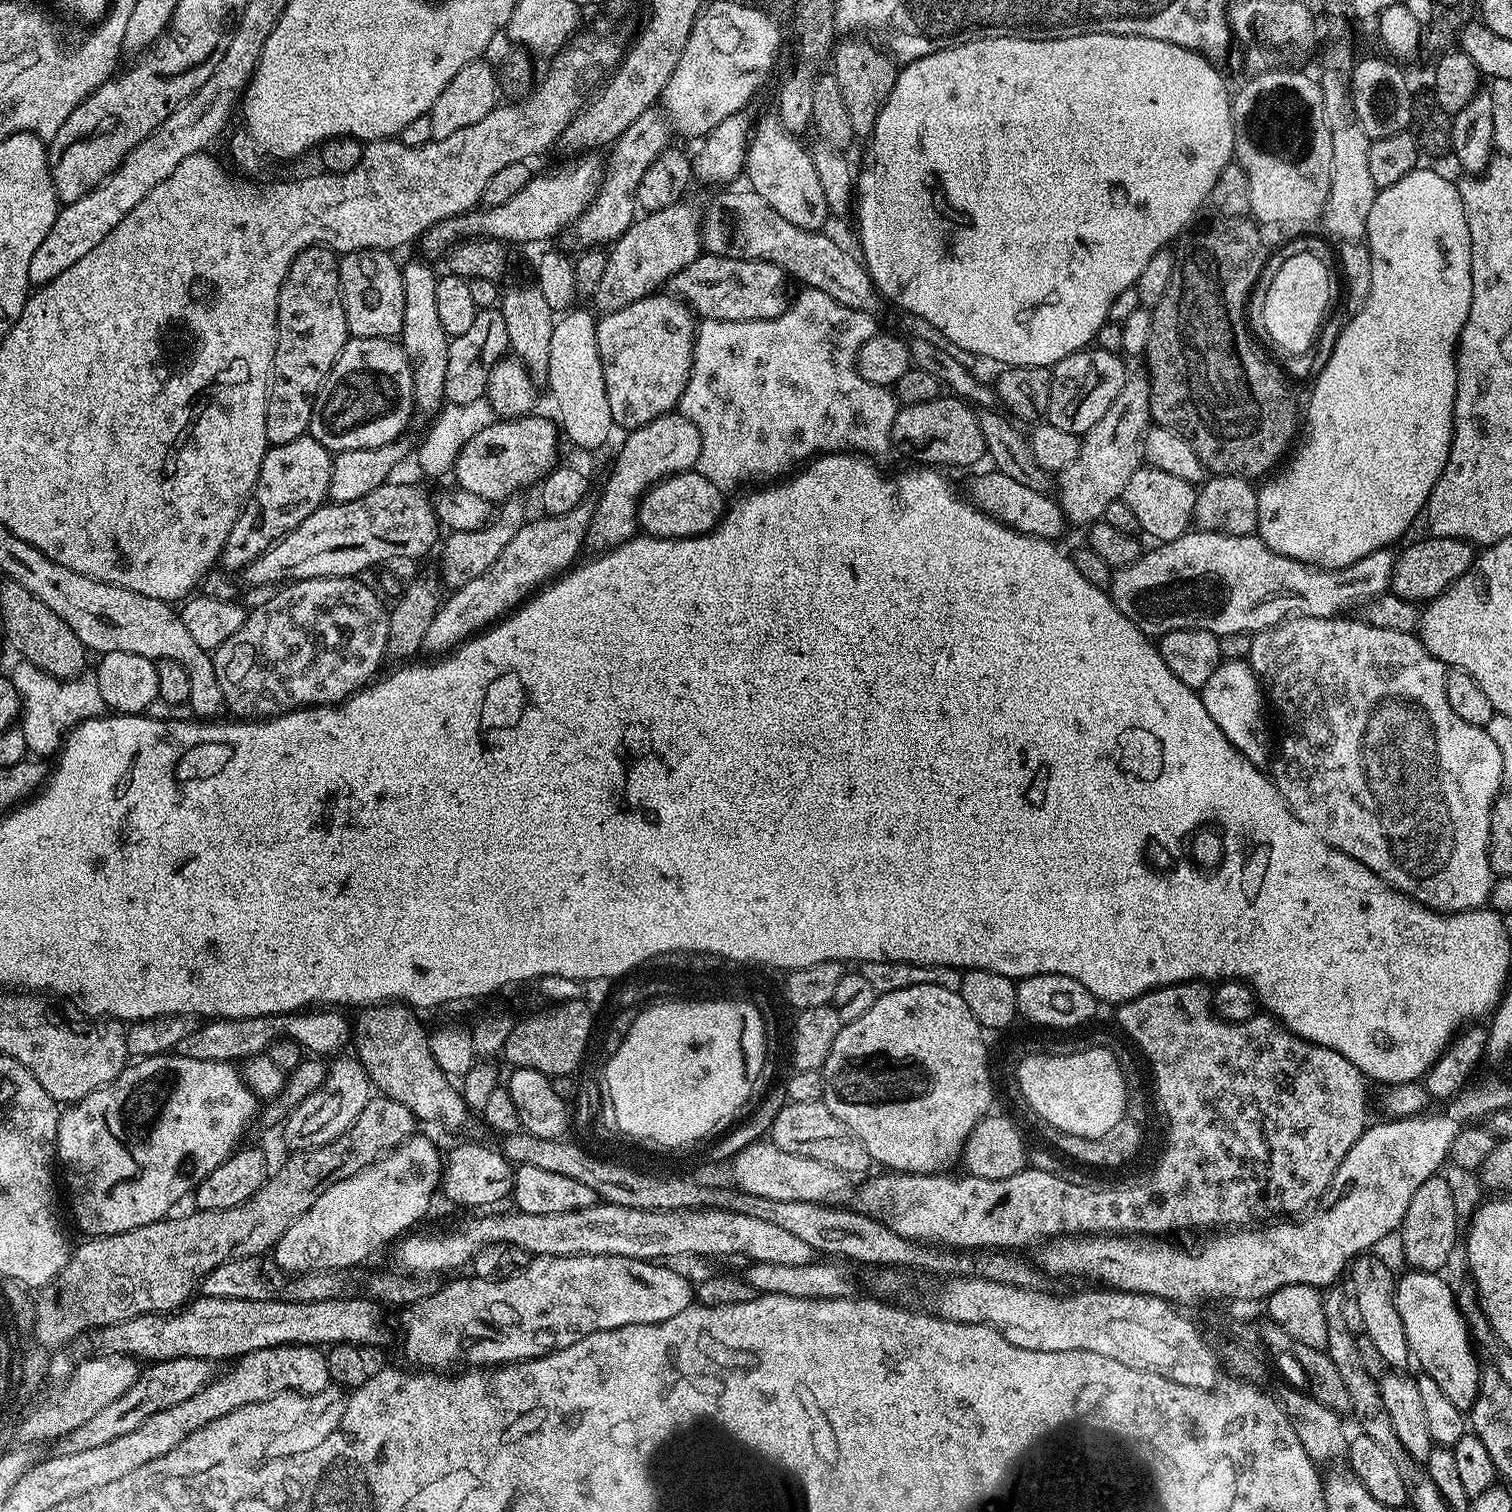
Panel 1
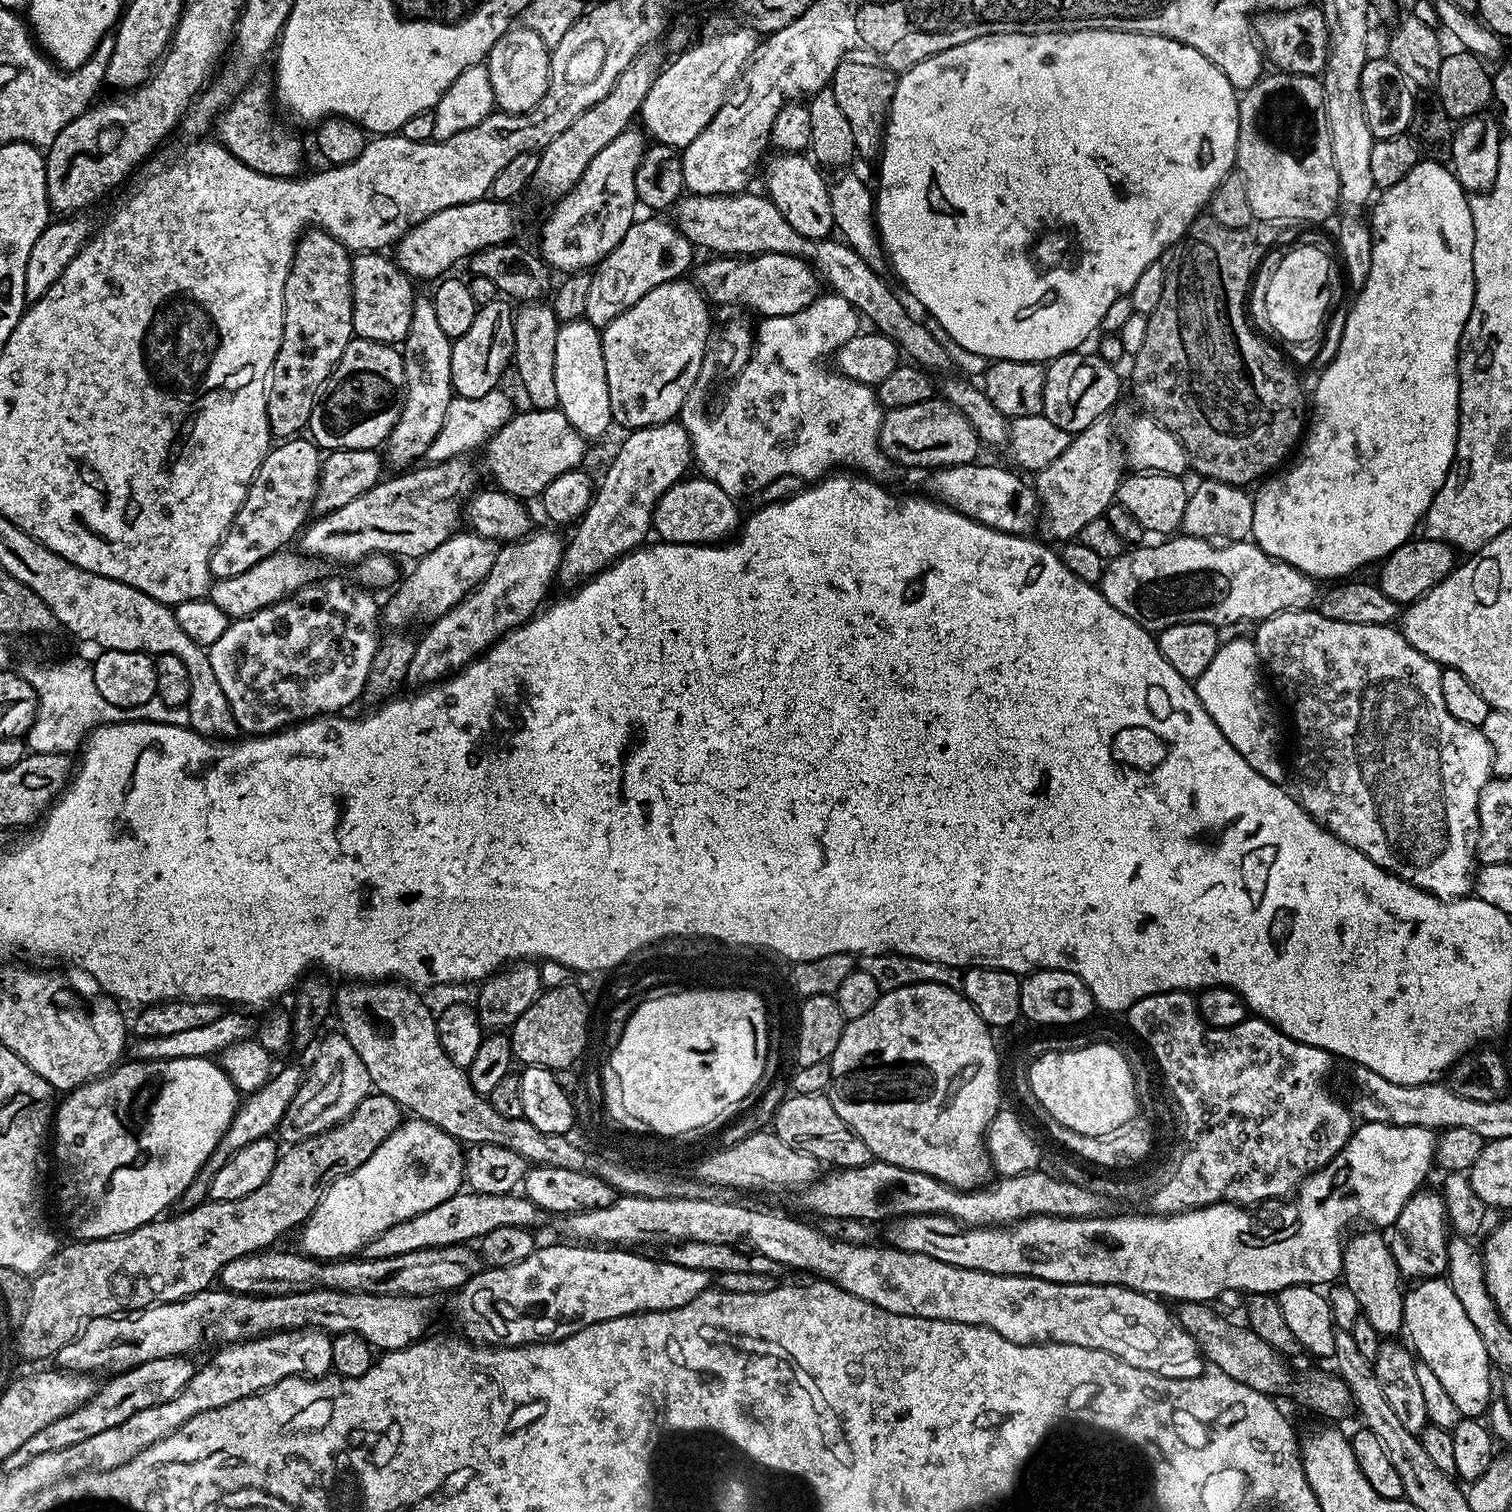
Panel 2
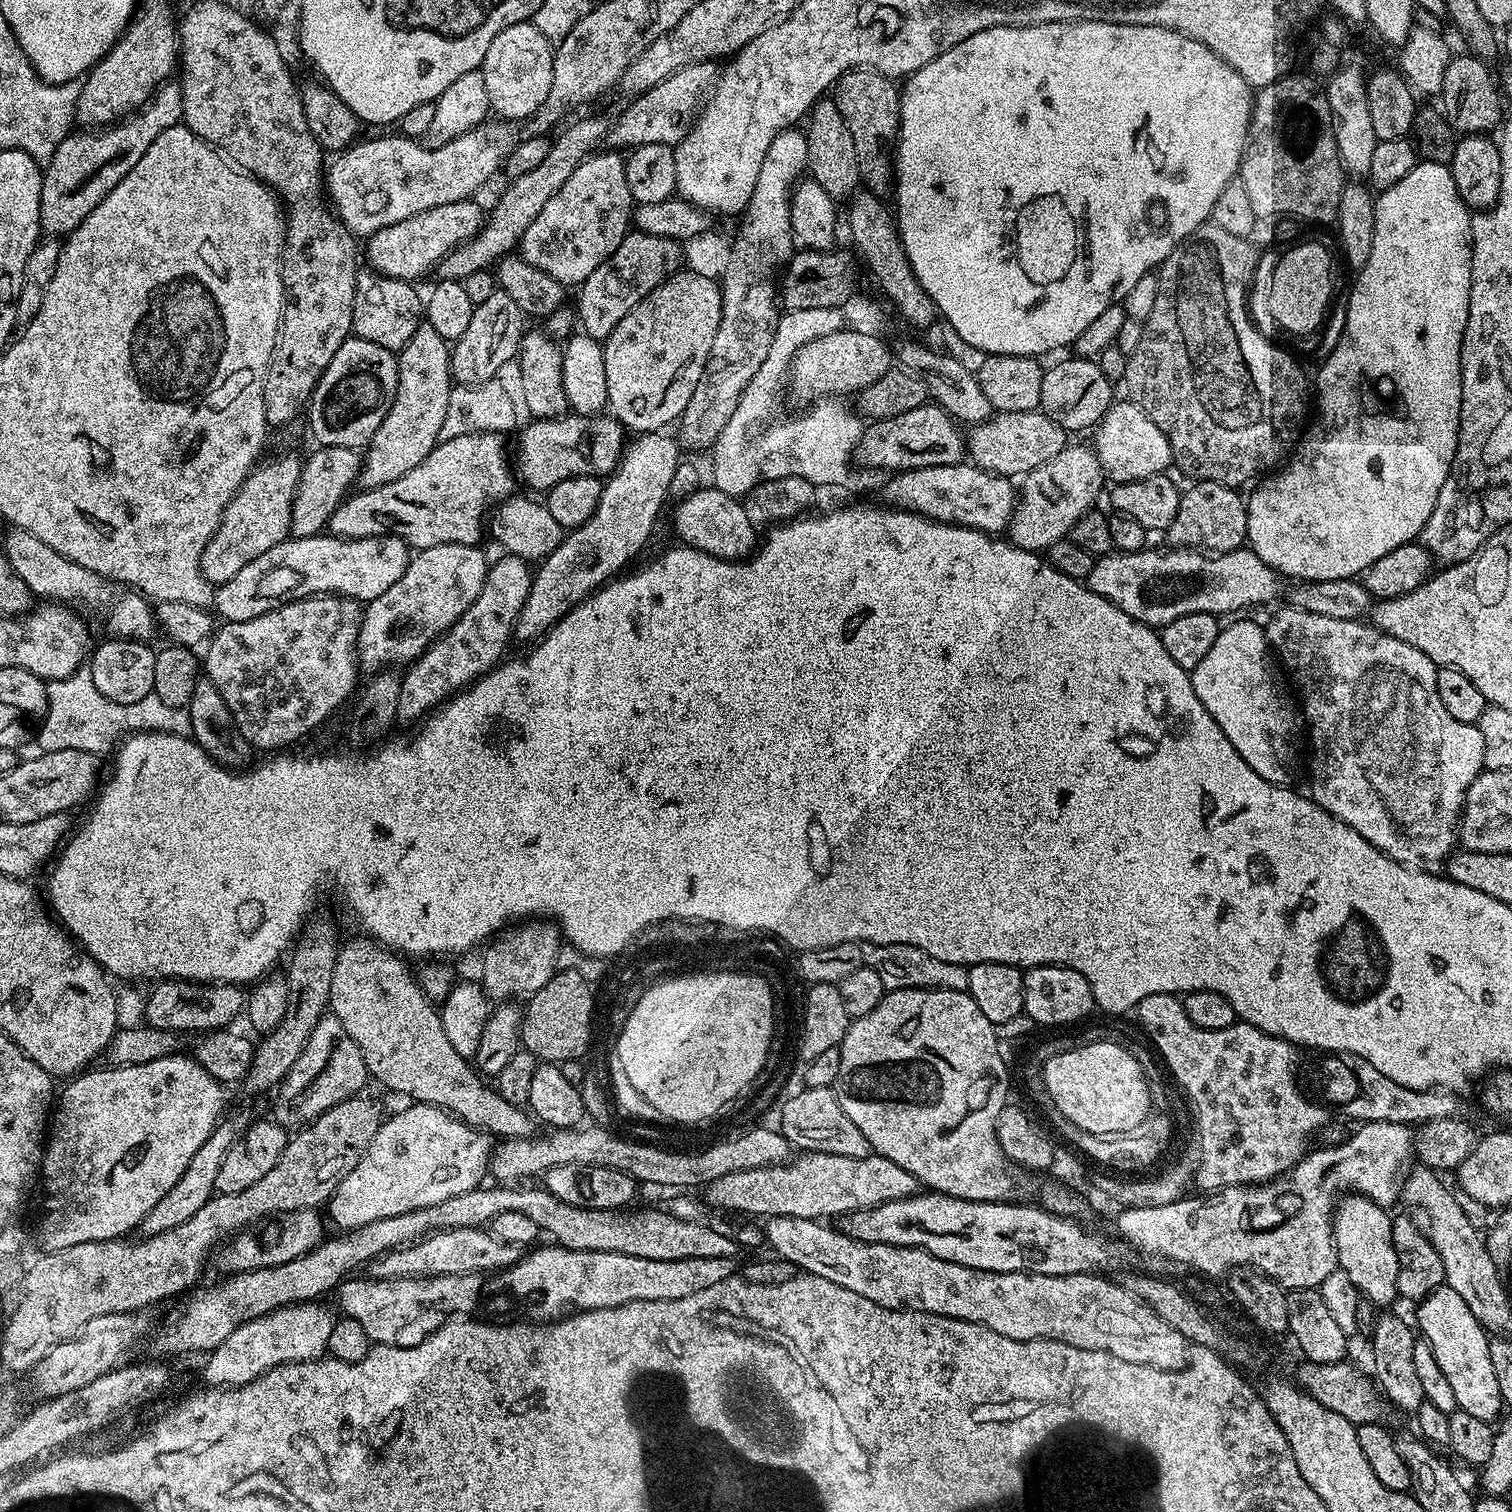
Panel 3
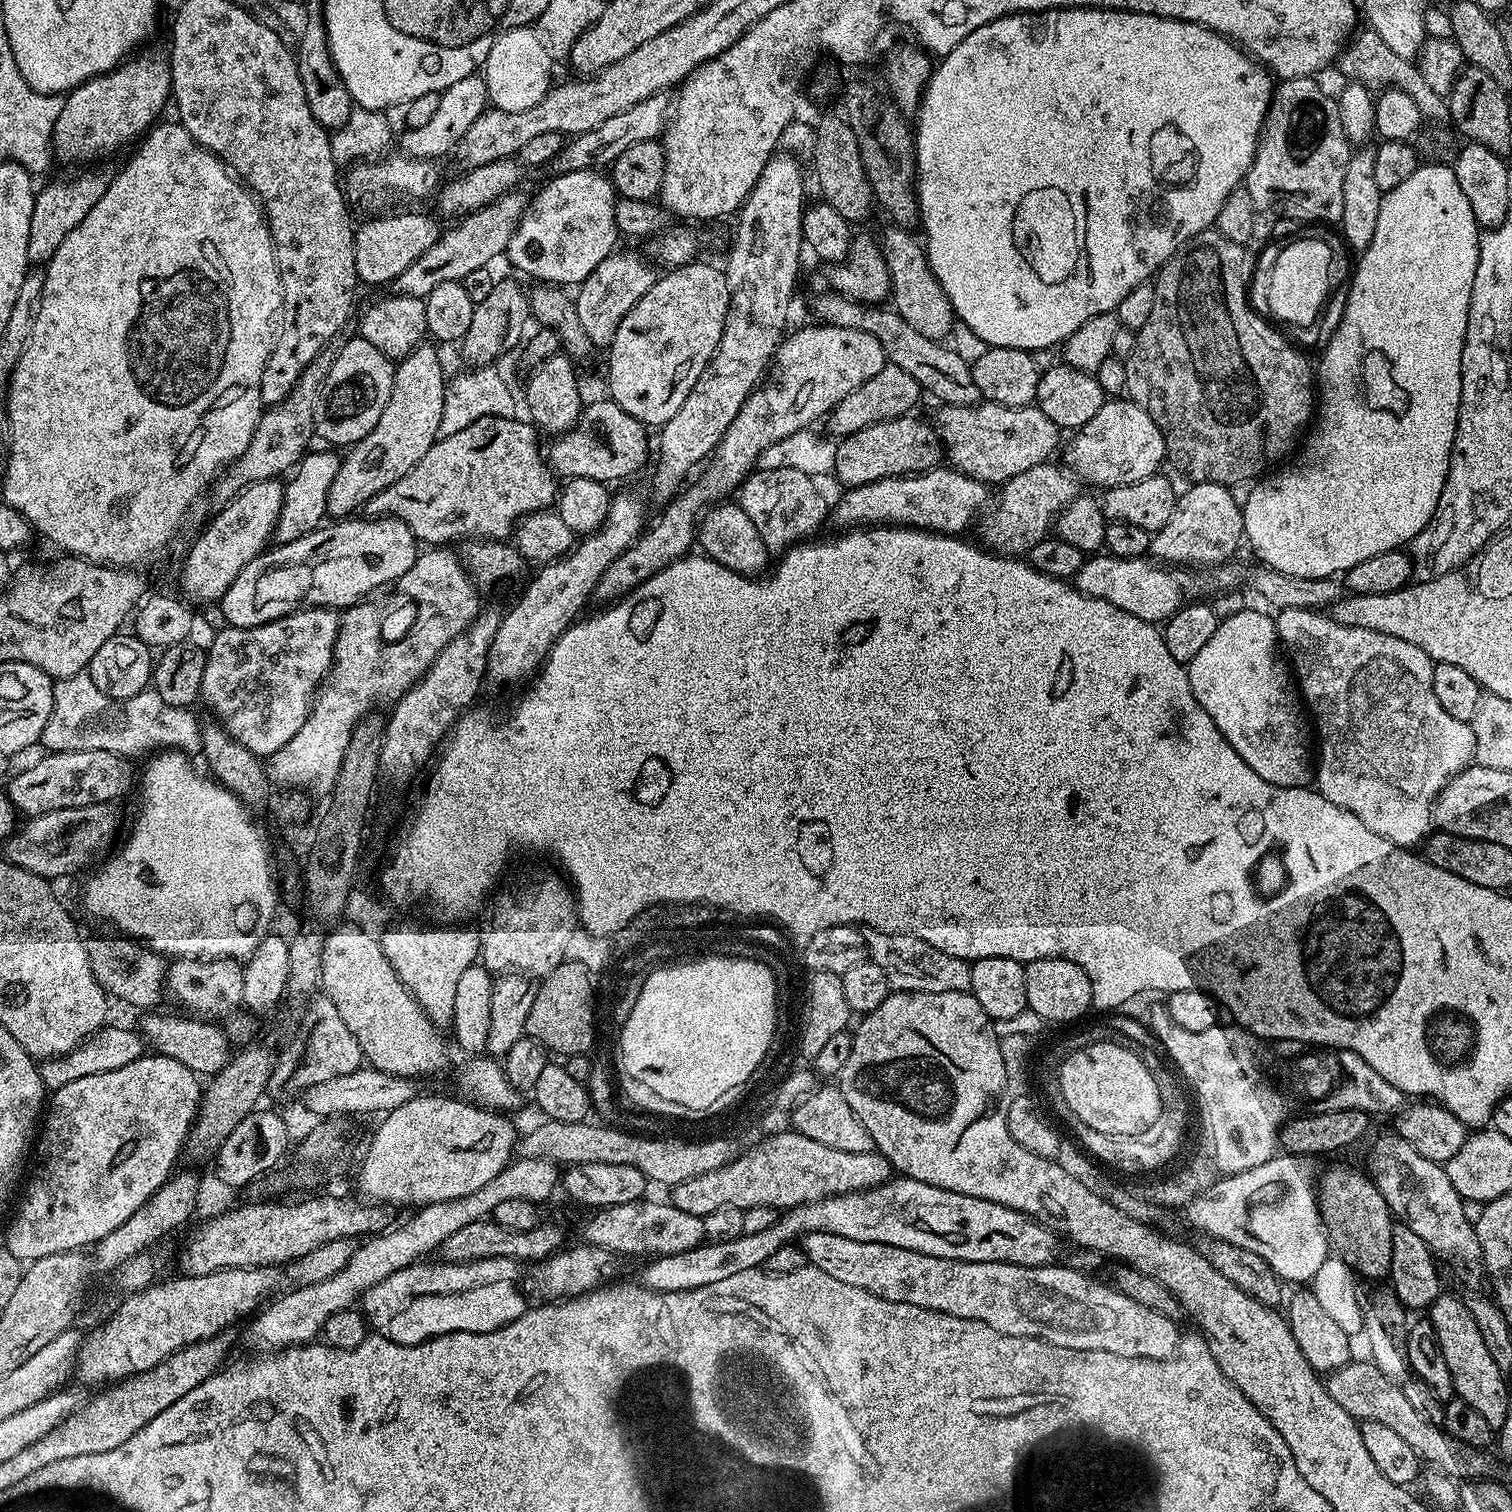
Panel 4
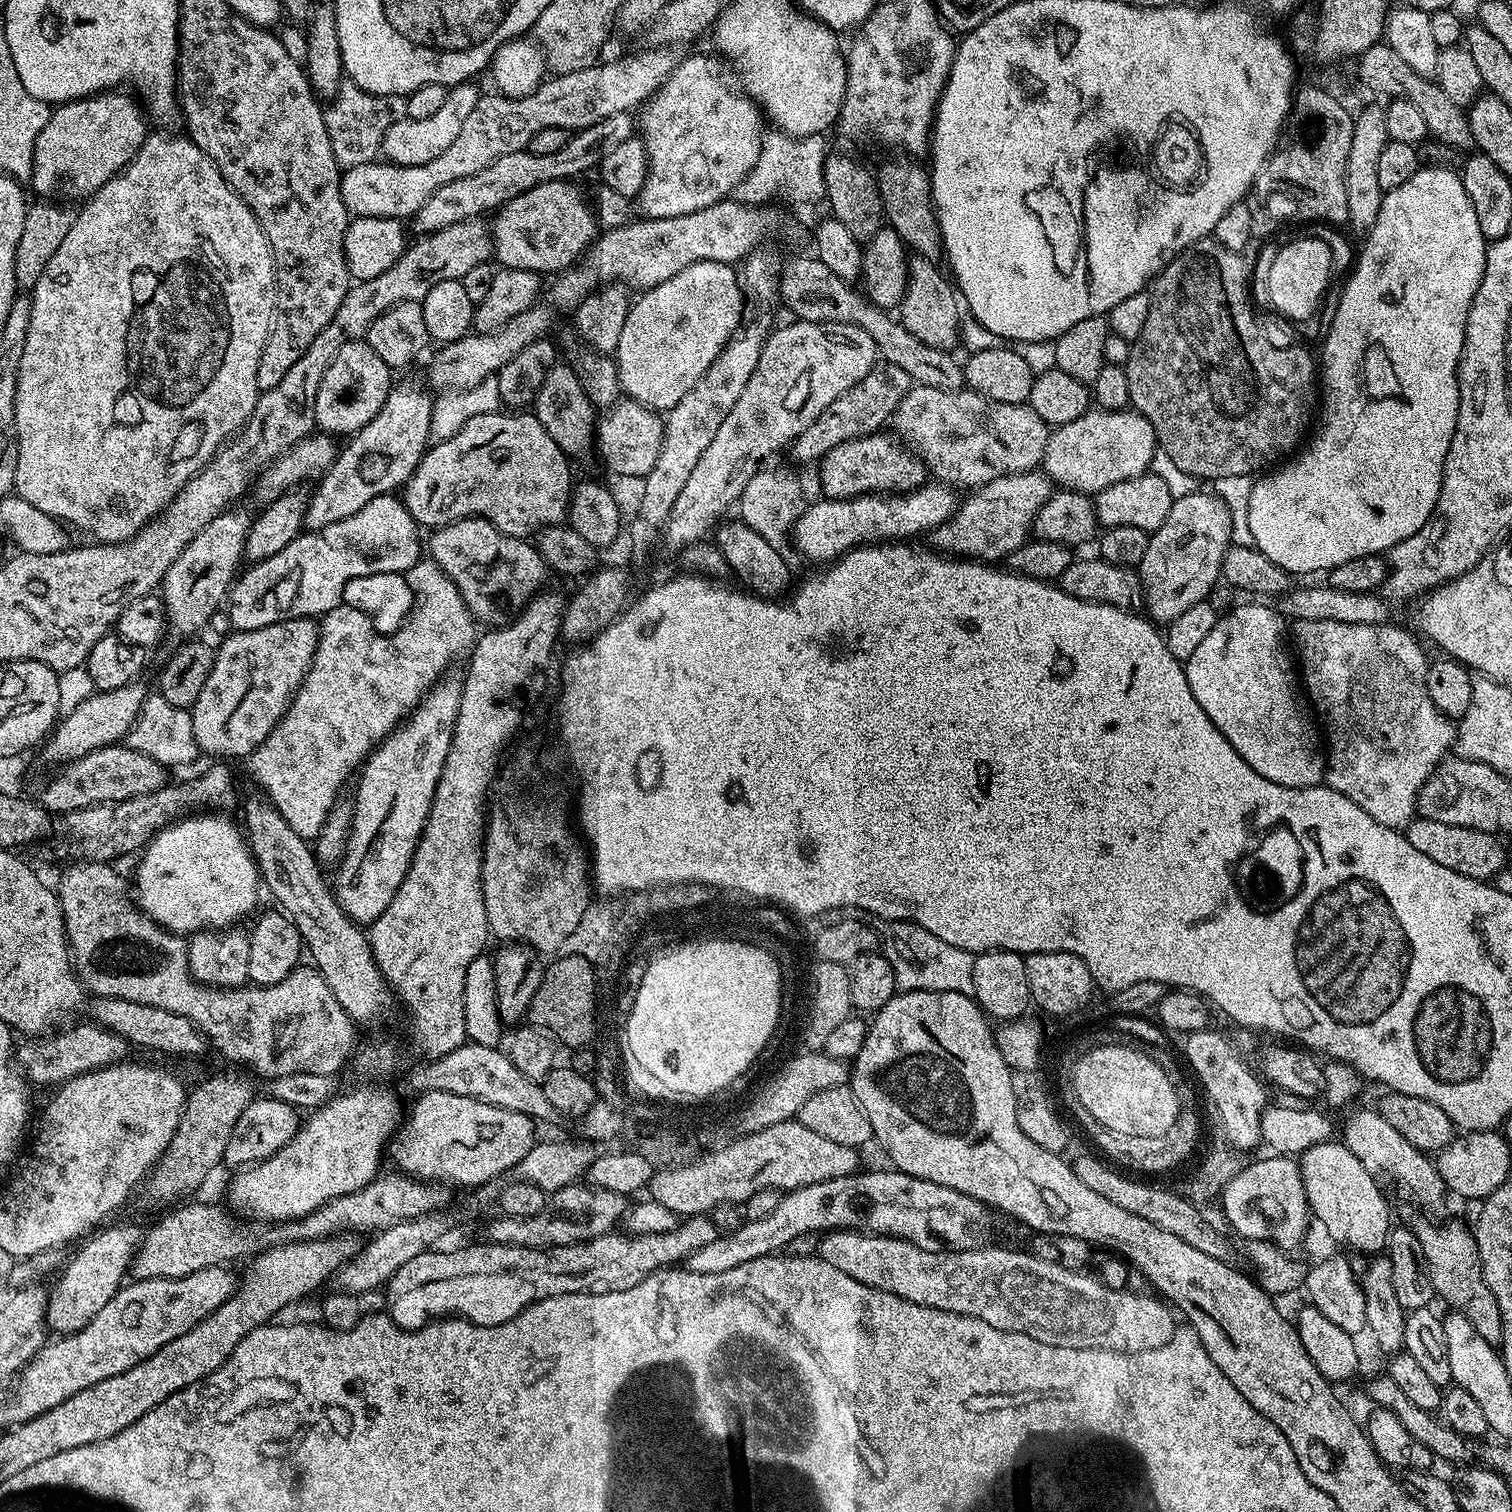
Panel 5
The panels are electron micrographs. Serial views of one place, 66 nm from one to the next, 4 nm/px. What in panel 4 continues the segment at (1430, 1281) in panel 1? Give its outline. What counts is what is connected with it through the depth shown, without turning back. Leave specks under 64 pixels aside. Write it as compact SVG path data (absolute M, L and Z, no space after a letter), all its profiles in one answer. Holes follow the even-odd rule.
M1442 1294L1432 1304L1430 1319L1438 1346L1442 1350L1442 1358L1446 1358L1446 1366L1450 1366L1456 1396L1470 1402L1470 1406L1474 1406L1474 1410L1478 1410L1478 1414L1490 1422L1493 1430L1499 1430L1502 1422L1506 1422L1506 1410L1510 1407L1508 1388L1504 1385L1506 1376L1498 1370L1494 1358L1490 1358L1490 1350L1486 1350L1486 1342L1482 1342L1478 1322L1474 1322L1467 1303L1456 1296Z

